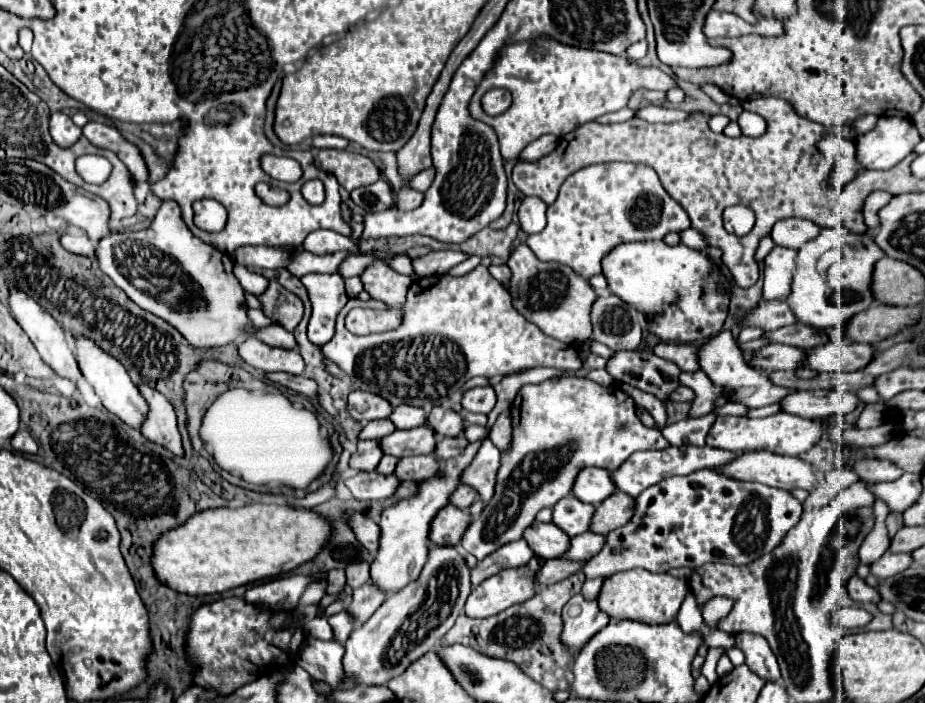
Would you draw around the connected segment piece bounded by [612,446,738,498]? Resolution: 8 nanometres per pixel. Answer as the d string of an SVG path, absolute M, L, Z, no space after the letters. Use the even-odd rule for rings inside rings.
M668 446L664 450L634 452L626 462L622 462L612 472L612 482L614 482L616 490L622 490L628 496L636 498L642 490L658 484L664 478L670 478L670 476L686 476L686 474L692 474L692 472L702 470L702 468L716 468L716 466L722 466L722 464L730 462L736 456L738 454L728 454L728 450L712 450L710 446L702 446L702 448L696 448L696 446L680 446L680 448Z

